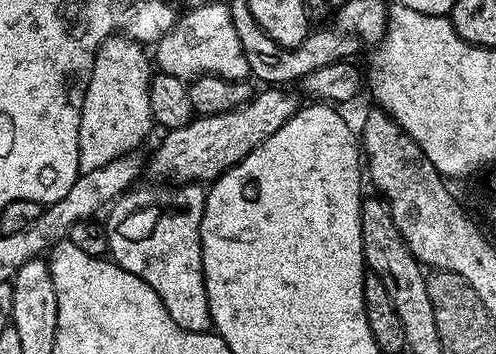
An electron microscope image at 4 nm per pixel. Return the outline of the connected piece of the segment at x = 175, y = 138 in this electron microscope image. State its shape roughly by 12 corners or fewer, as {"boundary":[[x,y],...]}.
{"boundary":[[282,86],[171,128],[148,160],[170,182],[213,182],[300,101]]}

